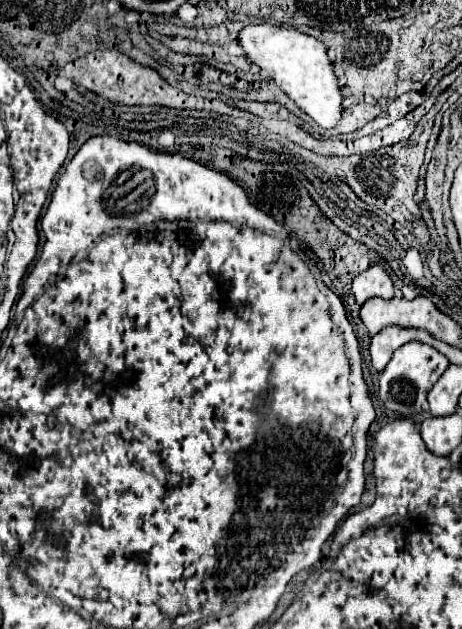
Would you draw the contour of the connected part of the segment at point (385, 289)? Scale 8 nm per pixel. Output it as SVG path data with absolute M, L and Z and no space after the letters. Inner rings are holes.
M371 265L365 273L359 273L353 279L351 289L357 305L363 305L367 299L373 299L373 297L393 299L393 281L379 265Z

